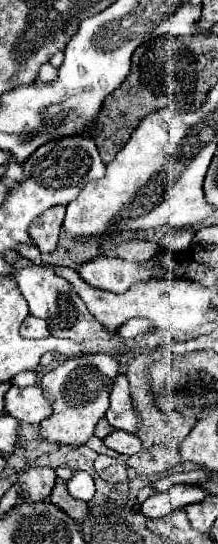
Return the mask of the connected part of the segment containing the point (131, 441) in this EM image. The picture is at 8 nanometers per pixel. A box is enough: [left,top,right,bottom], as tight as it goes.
[103,431,141,455]

